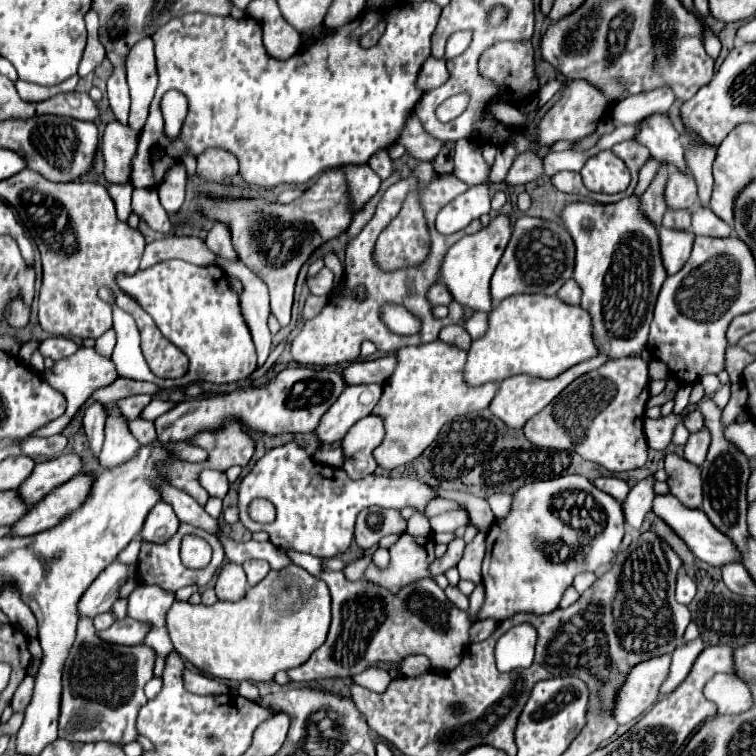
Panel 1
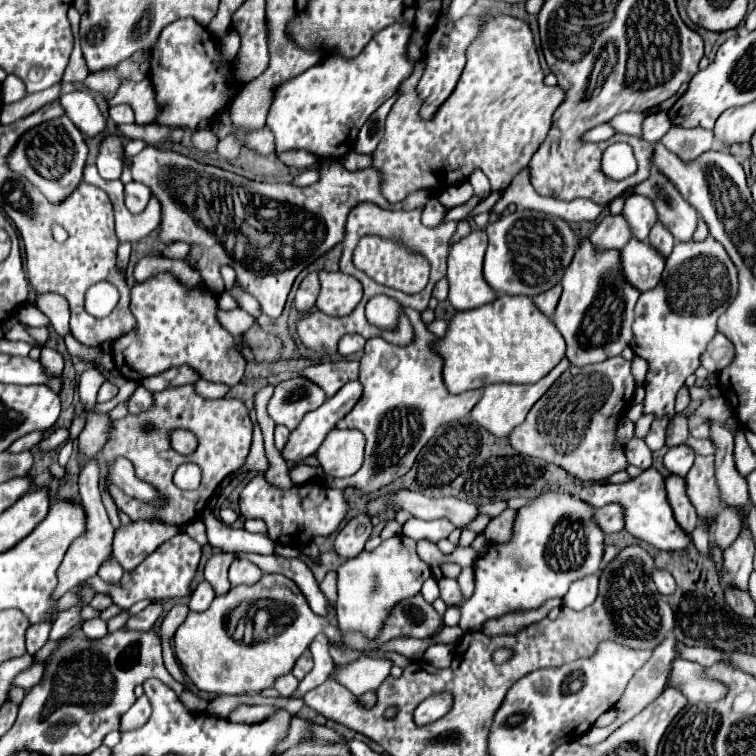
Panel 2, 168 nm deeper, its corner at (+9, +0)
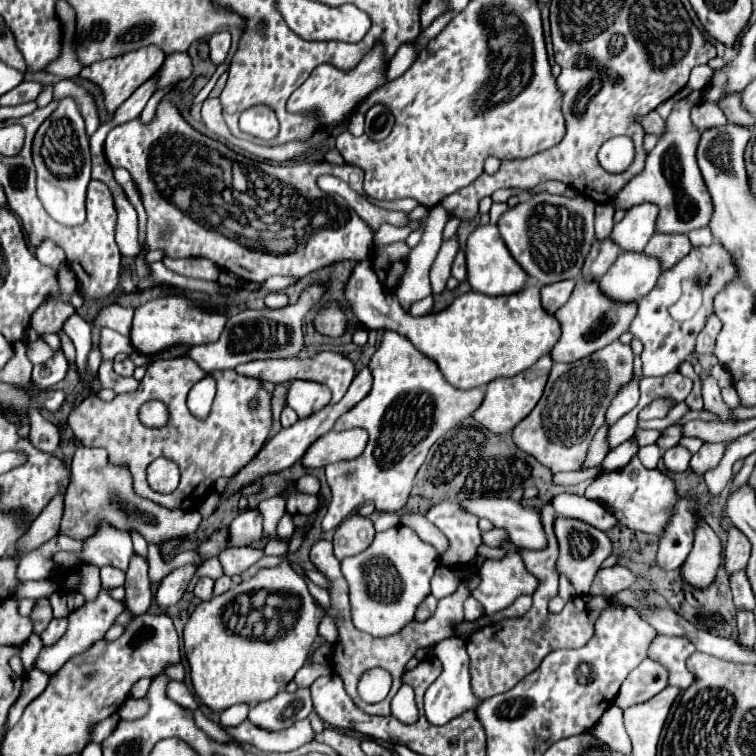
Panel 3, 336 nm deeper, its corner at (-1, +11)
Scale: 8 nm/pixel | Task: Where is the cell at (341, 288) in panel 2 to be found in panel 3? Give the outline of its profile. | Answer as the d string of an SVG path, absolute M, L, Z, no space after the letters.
M364 259L356 263L344 283L344 299L354 317L366 327L388 327L406 335L418 351L438 363L446 381L456 389L484 387L498 377L512 377L530 369L542 355L550 355L562 335L558 319L540 305L536 285L526 285L522 291L502 297L468 291L440 313L412 317L402 311L396 295L380 285L370 259Z

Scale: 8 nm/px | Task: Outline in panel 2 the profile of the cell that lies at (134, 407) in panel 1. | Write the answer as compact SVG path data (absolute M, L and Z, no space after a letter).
M106 380L106 382L100 386L100 392L98 392L96 400L98 400L98 402L106 402L106 400L112 400L116 394L118 394L118 388L116 388L112 382Z

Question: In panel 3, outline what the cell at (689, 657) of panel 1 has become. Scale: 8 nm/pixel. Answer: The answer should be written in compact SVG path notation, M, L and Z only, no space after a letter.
M610 705L604 711L600 721L594 725L592 733L598 739L606 741L616 751L628 753L628 749L630 749L630 739L628 739L626 731L624 731L624 725L622 725L622 709L618 705Z

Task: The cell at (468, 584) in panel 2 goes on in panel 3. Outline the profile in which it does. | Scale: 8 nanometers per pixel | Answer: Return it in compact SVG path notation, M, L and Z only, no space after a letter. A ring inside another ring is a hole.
M324 539L316 541L316 543L312 545L312 549L310 549L310 561L332 581L332 589L330 589L330 595L332 595L332 611L330 611L330 615L336 619L336 625L338 625L338 631L340 631L340 639L338 639L338 643L334 645L334 655L332 655L334 671L342 677L348 695L354 699L354 703L356 703L362 711L372 713L372 715L390 715L390 699L392 699L392 697L396 695L396 691L400 689L400 685L402 685L400 677L402 677L402 673L404 673L404 667L406 667L408 659L414 655L414 651L420 649L420 647L436 645L438 641L442 641L442 639L446 639L446 637L452 637L452 635L454 635L452 625L464 621L464 617L462 617L462 603L470 597L470 583L468 583L468 581L460 583L460 587L458 587L452 595L440 599L434 617L430 617L428 621L424 621L424 623L410 621L410 625L406 625L400 633L390 635L390 637L382 637L382 639L374 639L372 635L354 629L354 625L352 625L352 621L350 621L350 613L348 613L348 585L346 585L346 579L344 579L342 573L340 573L340 561L334 557L332 543L330 543L330 541L324 541ZM374 667L386 669L386 671L392 675L392 689L390 689L390 693L388 693L388 697L386 697L384 701L370 705L370 703L364 703L364 701L360 699L356 687L358 687L360 677L362 677L366 671L374 669Z

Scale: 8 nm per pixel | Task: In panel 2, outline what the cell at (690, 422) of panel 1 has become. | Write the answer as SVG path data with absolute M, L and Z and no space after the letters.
M678 414L666 428L666 446L680 446L688 438L688 420L684 414Z

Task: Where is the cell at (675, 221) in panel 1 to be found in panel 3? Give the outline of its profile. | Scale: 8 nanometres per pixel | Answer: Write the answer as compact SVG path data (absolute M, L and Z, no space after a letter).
M654 233L648 241L644 253L654 255L662 261L662 269L670 269L690 251L690 241L682 233Z

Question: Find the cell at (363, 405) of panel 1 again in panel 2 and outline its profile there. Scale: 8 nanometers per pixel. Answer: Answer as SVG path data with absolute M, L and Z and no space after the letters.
M358 380L348 382L346 386L342 386L332 398L328 398L320 408L308 412L302 422L298 424L298 428L294 428L288 436L288 444L282 450L282 458L286 462L300 462L304 458L308 458L310 454L314 454L318 450L318 446L322 444L322 440L326 438L326 434L336 426L336 422L340 418L344 418L354 404L360 400L362 396L362 384Z

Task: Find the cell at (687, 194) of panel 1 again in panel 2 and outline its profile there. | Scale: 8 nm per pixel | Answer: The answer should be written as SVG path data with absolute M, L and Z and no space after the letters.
M628 196L622 216L626 218L632 238L636 240L646 240L650 228L658 222L652 202L646 200L644 196Z

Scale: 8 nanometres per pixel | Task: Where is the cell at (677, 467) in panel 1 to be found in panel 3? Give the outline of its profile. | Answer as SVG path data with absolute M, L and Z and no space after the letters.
M696 519L694 547L682 567L682 577L690 585L694 585L698 589L706 589L716 575L720 557L722 557L720 539L714 535L714 531L702 519Z

